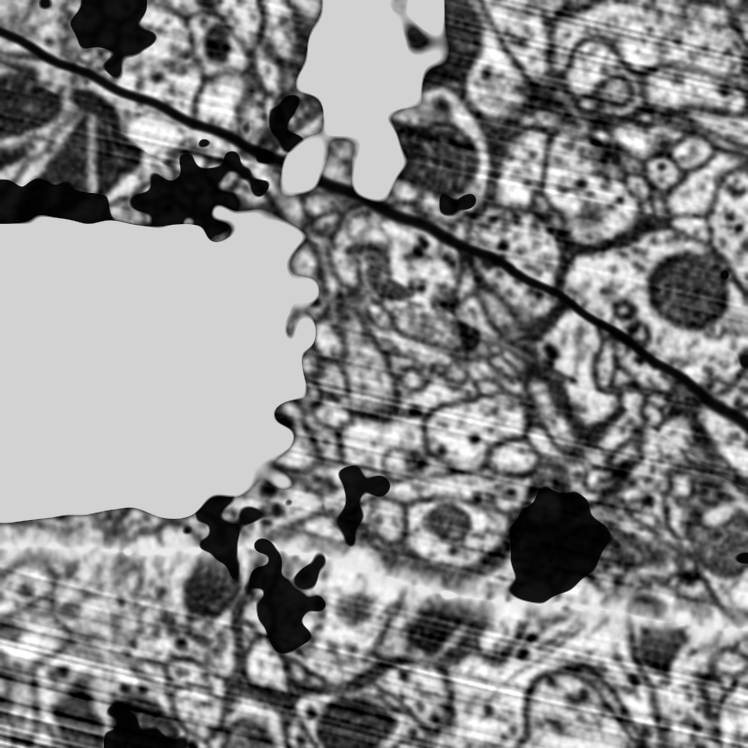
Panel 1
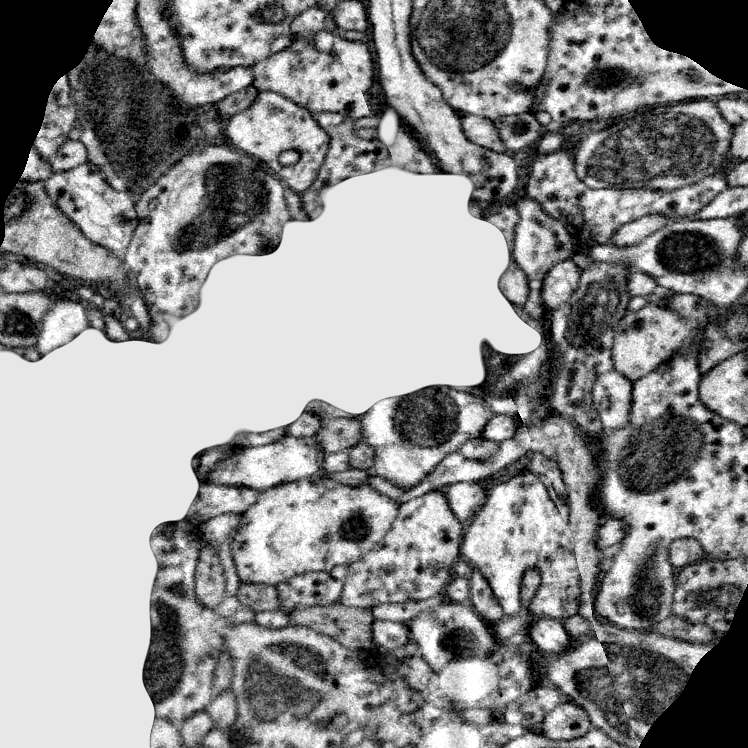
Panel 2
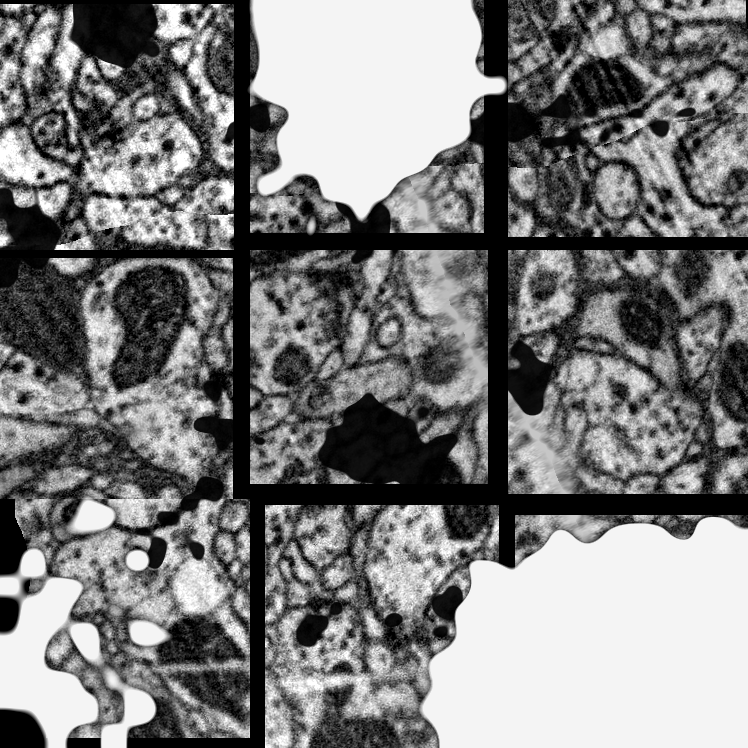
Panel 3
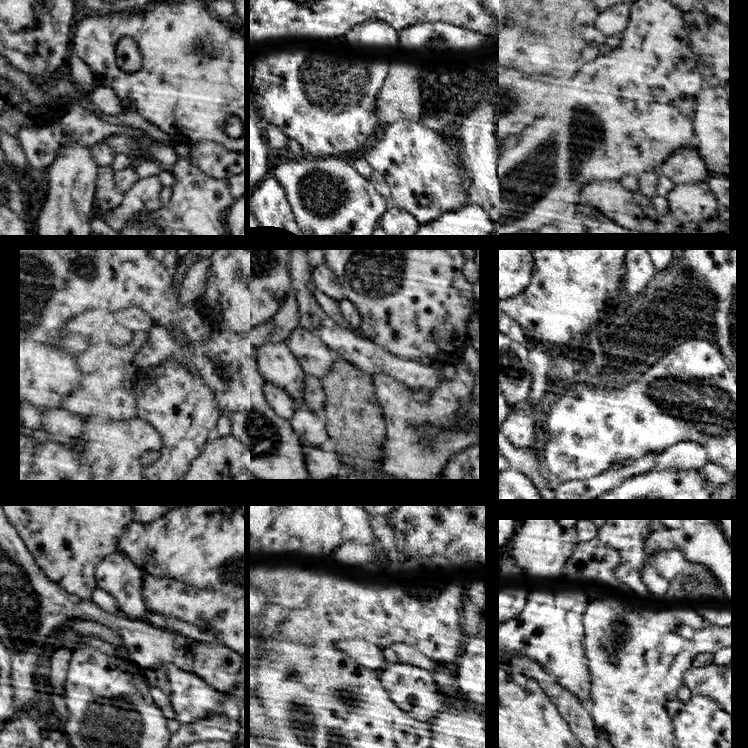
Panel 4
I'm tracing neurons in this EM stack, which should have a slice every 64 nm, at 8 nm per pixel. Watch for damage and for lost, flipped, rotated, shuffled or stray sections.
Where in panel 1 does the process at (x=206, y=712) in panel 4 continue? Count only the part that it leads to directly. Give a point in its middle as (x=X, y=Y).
(x=664, y=174)

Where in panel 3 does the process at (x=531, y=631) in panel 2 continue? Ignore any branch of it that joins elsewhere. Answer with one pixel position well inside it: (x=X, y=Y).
(x=685, y=481)

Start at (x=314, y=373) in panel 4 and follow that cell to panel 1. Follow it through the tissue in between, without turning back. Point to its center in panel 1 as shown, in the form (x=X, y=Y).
(x=329, y=340)

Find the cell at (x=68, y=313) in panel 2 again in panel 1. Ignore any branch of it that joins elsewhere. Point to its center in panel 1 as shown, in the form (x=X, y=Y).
(x=219, y=112)

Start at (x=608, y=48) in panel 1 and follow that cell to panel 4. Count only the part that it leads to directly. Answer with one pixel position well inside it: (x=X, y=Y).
(x=122, y=578)

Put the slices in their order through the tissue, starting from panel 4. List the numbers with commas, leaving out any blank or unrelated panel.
4, 1, 3, 2

